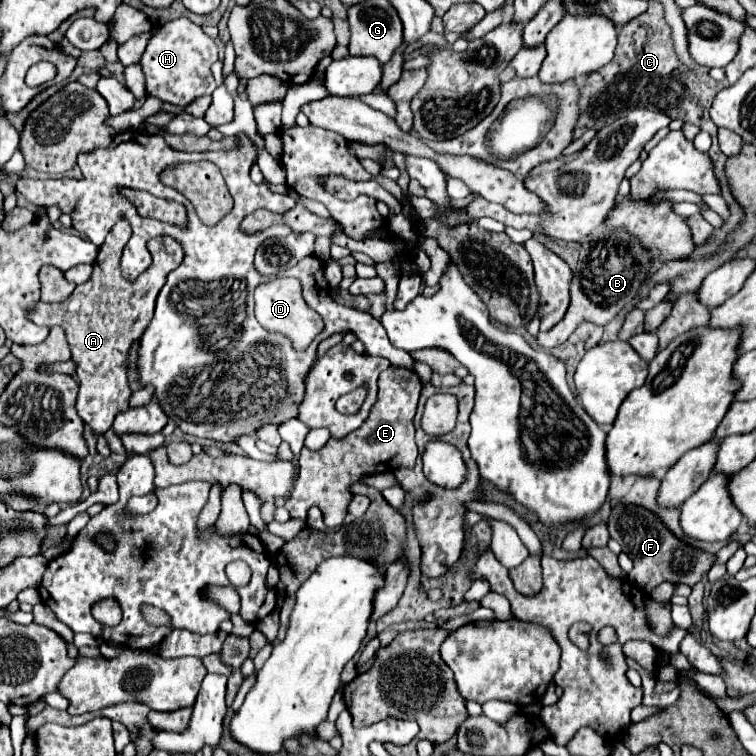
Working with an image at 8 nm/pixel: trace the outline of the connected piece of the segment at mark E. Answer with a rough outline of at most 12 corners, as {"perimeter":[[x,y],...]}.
{"perimeter":[[389,366],[363,426],[303,448],[291,518],[335,528],[365,474],[411,468],[421,380]]}

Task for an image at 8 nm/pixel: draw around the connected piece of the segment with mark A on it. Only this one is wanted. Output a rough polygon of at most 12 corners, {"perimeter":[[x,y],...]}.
{"perimeter":[[113,230],[87,284],[27,318],[61,326],[77,364],[77,412],[95,434],[129,408],[127,352],[183,260],[167,236],[129,284]]}

